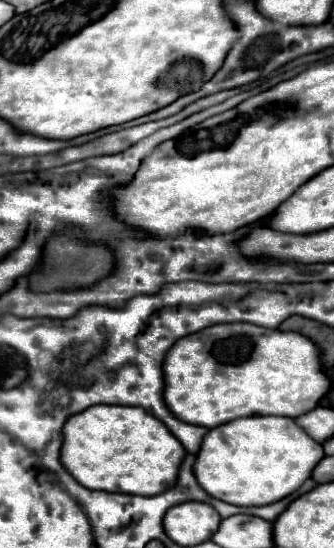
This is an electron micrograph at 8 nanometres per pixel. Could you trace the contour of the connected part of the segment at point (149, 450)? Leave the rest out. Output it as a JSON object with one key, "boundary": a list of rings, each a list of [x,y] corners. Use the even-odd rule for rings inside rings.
{"boundary":[[[91,406],[71,416],[63,426],[63,450],[61,462],[73,474],[73,478],[91,490],[125,492],[139,496],[155,496],[171,490],[177,484],[179,468],[185,458],[183,444],[159,422],[153,414],[131,406]]]}

